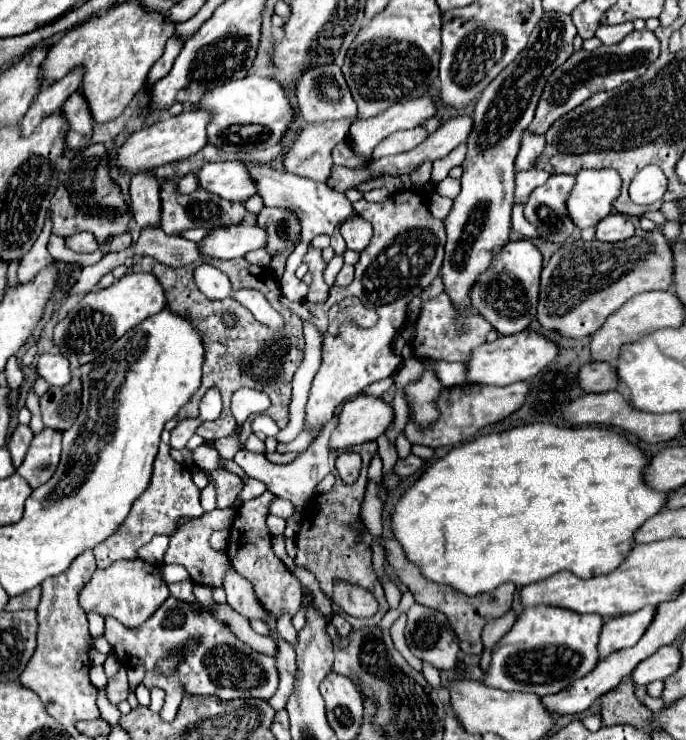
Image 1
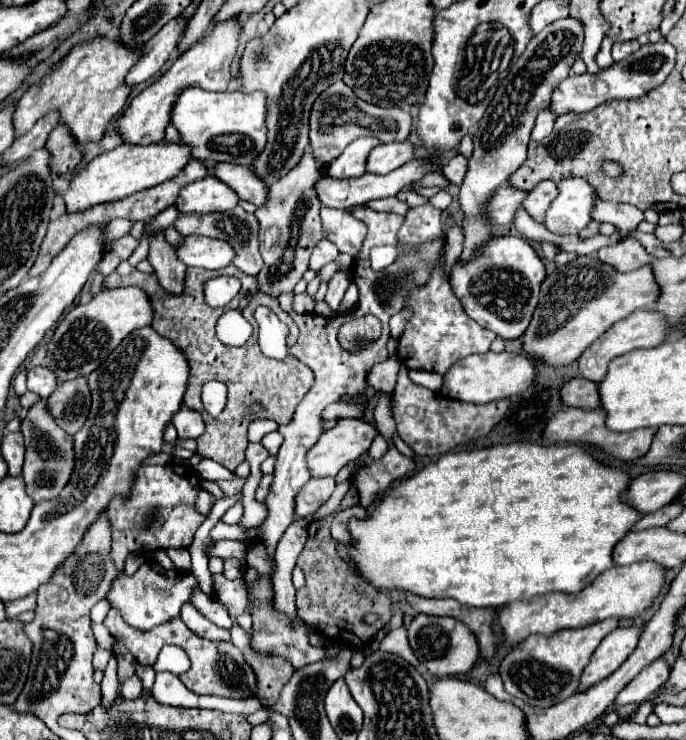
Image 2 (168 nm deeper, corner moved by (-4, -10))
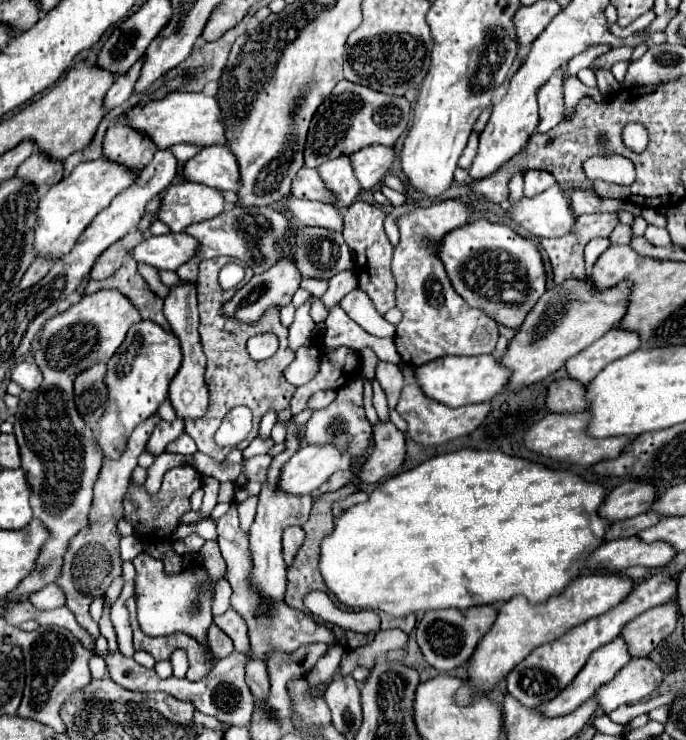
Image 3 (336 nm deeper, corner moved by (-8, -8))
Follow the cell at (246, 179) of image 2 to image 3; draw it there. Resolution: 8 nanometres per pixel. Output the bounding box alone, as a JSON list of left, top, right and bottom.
[184,146,240,190]

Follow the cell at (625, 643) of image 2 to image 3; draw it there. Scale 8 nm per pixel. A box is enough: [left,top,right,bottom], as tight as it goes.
[536,636,630,716]

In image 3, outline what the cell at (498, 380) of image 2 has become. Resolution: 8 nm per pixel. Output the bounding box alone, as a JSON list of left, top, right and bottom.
[414,354,510,408]

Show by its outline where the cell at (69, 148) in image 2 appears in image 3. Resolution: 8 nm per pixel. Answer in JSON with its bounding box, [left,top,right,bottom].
[16,152,62,186]

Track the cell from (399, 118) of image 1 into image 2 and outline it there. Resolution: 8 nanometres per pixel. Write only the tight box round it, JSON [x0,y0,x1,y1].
[326,138,382,178]

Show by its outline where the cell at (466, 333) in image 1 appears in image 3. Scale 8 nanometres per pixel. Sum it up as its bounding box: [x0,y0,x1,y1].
[392,200,498,366]

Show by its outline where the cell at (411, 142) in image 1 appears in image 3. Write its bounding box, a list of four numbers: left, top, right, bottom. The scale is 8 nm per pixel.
[348,146,394,190]

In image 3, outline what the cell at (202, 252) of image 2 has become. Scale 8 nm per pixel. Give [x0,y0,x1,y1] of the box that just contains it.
[130,232,196,270]

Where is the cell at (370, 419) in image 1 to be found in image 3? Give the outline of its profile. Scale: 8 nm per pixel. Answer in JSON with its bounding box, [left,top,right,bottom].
[278,444,348,496]

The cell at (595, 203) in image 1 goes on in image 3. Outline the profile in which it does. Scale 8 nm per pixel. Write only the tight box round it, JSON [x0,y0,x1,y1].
[508,184,576,238]

